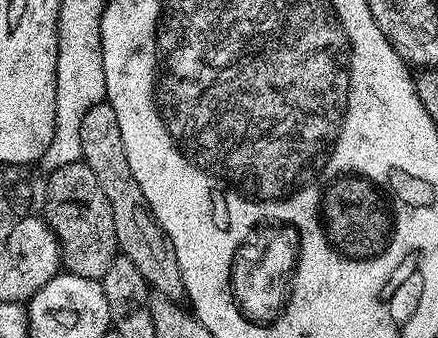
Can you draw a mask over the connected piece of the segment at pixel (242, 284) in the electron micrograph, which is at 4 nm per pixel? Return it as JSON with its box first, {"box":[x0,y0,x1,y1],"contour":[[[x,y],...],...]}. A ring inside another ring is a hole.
{"box":[225,216,305,322],"contour":[[[261,216],[261,220],[253,220],[249,232],[237,240],[237,248],[233,248],[233,256],[229,256],[225,288],[229,288],[233,312],[258,322],[289,316],[289,304],[293,304],[293,292],[297,292],[301,256],[305,256],[305,232],[301,232],[297,220],[281,220],[281,216]]]}

